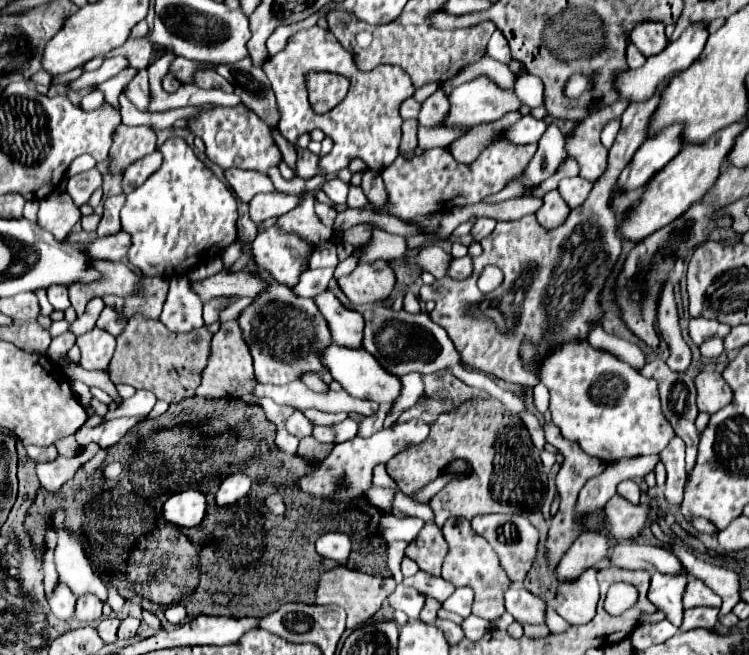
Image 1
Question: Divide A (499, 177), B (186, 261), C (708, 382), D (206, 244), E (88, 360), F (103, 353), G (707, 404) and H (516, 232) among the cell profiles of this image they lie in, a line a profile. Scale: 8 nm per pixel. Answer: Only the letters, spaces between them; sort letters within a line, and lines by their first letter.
A
B D
C G
E F
H

